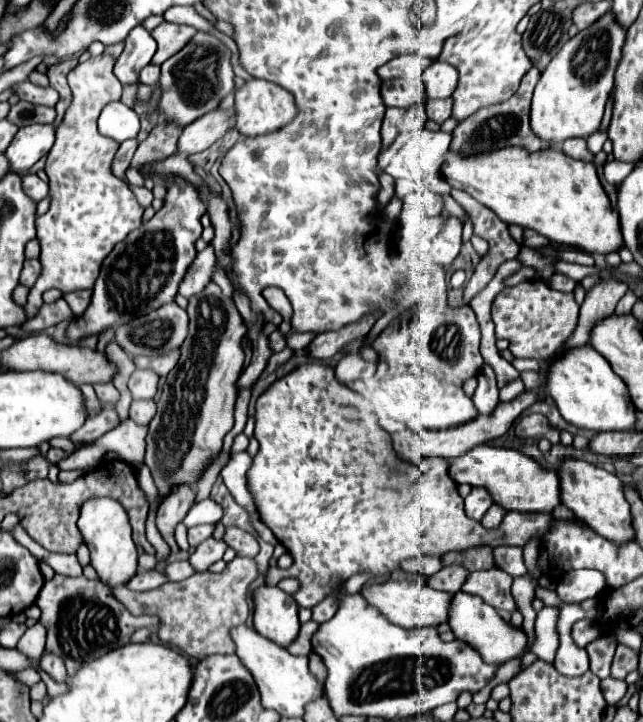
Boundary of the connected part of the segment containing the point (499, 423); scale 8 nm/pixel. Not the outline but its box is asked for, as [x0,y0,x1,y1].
[390,391,536,465]

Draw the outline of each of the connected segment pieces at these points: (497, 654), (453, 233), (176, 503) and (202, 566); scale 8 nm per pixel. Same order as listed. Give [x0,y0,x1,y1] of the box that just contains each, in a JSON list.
[[448,591,526,663],[432,215,462,267],[156,487,196,553],[190,539,228,571]]

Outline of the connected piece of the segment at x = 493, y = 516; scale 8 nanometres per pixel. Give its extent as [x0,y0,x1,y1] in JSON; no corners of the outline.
[482,505,506,529]

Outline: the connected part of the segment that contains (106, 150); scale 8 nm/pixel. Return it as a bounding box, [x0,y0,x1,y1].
[24,53,144,321]

